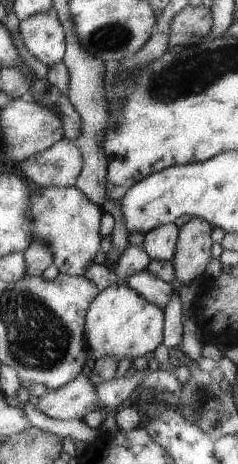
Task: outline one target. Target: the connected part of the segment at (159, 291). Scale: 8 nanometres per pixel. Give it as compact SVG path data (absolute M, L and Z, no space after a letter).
M147 269L129 275L125 281L130 288L137 291L156 307L162 309L165 308L165 305L168 305L176 289L173 283L160 280L153 274L150 274Z

